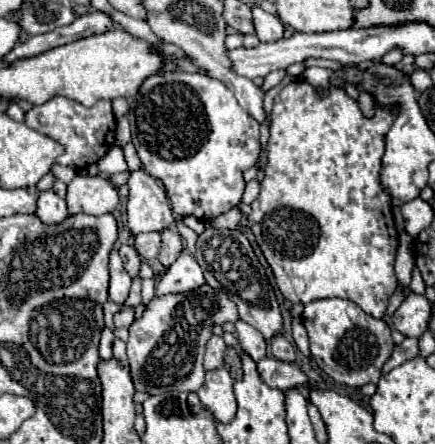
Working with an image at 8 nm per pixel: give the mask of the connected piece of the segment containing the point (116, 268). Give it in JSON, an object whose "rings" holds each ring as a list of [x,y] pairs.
{"rings":[[[114,248],[110,252],[110,300],[124,304],[128,298],[128,292],[130,292],[130,284],[132,284],[132,278],[124,270],[118,250]]]}

